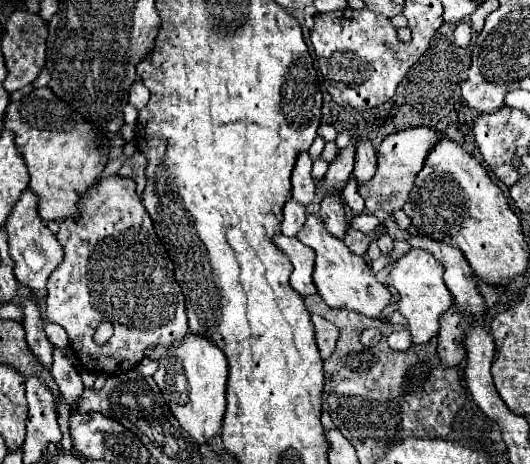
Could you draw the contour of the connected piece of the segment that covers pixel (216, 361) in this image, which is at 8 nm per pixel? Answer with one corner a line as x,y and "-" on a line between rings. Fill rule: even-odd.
186,333
184,339
174,343
174,347
168,349
168,355
158,361
154,381
158,383
172,413
180,421
182,429
188,431
188,435
204,443
220,433
226,411
228,361
224,351
216,347
208,337

